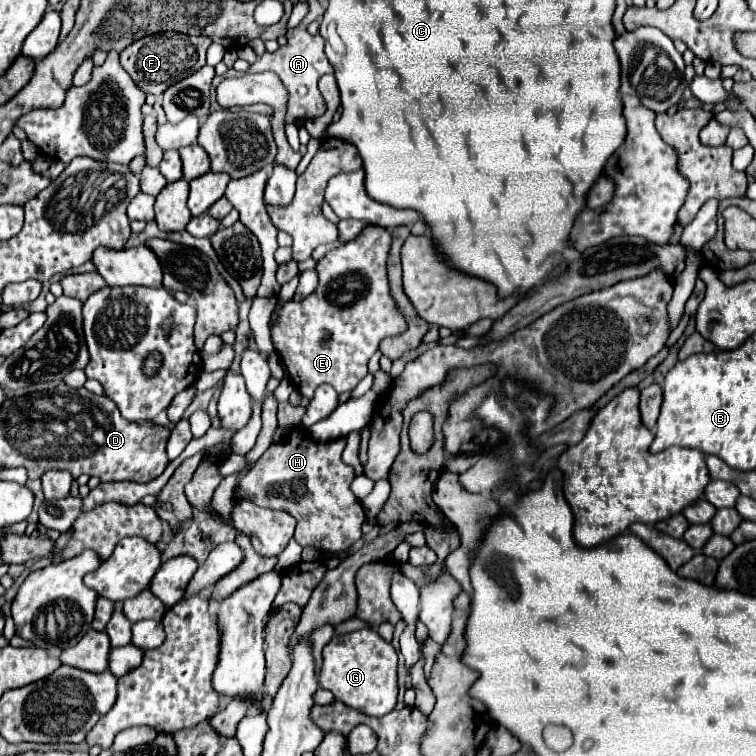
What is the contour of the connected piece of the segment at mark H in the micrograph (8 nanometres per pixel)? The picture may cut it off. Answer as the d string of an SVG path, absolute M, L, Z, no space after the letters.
M292 428L288 434L286 442L278 442L272 444L262 458L254 464L252 470L248 470L238 486L234 488L234 502L238 500L250 500L256 506L262 508L272 508L272 510L284 510L288 514L292 514L296 518L296 532L294 532L294 540L306 548L316 548L316 550L326 550L326 552L340 552L340 550L348 550L356 540L360 540L362 532L360 526L366 520L364 508L360 504L360 500L356 500L356 496L350 490L350 482L354 480L354 468L342 462L342 450L346 446L346 438L338 438L338 440L330 440L330 442L318 442L314 444L308 436L302 436L302 432L298 428Z

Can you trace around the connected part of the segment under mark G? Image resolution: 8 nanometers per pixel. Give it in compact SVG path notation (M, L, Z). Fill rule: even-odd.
M362 628L350 634L334 636L324 646L322 658L324 662L318 682L324 690L330 690L336 700L376 718L394 710L398 696L398 686L396 686L398 656L392 644L382 640L378 632L370 628Z

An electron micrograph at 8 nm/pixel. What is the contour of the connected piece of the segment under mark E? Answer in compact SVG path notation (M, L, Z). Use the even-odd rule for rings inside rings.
M366 226L352 242L330 250L324 258L316 262L318 286L316 290L296 302L290 300L282 306L278 314L278 324L272 328L274 348L284 364L284 370L294 384L294 388L304 396L312 398L320 384L330 384L338 394L350 392L368 374L368 360L378 350L378 344L386 336L396 336L406 330L406 322L396 310L396 304L388 290L386 278L386 258L390 250L390 232L380 226Z

